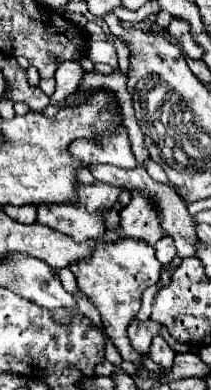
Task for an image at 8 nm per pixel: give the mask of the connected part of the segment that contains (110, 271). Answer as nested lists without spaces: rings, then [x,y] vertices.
[[[128,238],[128,242],[116,242],[116,246],[96,246],[92,258],[72,264],[70,270],[76,276],[78,290],[98,308],[104,332],[110,336],[120,356],[136,364],[136,368],[142,368],[140,360],[144,358],[144,354],[136,352],[130,346],[126,328],[140,310],[140,300],[142,300],[144,290],[148,286],[158,284],[162,264],[156,260],[154,248],[144,246],[144,242],[132,242],[132,238]]]

